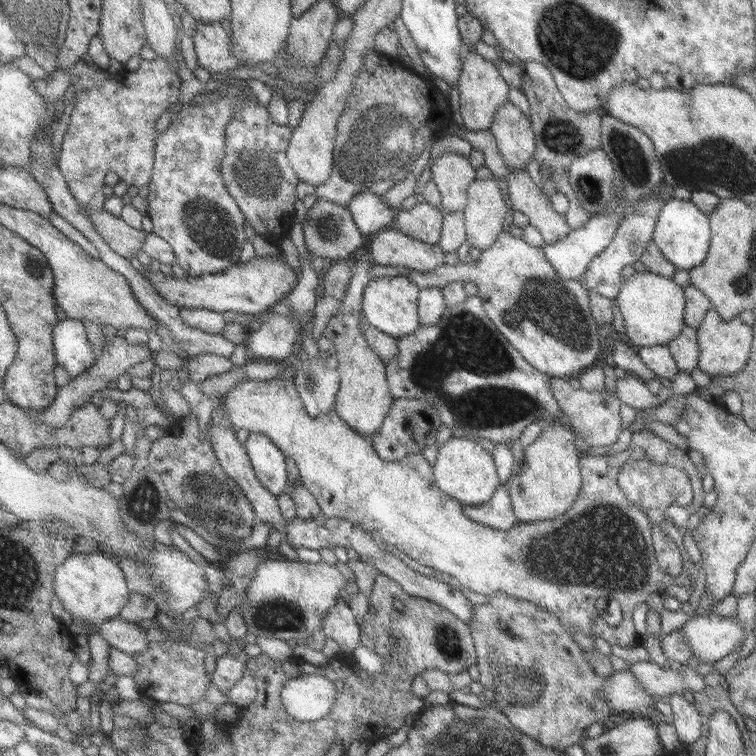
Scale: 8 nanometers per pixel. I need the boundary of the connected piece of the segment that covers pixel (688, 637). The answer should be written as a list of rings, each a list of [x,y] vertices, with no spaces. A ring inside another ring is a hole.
[[[717,614],[694,615],[679,628],[681,637],[698,662],[715,663],[744,640],[743,627],[737,617]]]

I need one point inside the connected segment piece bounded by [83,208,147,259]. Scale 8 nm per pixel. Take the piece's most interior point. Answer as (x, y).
(124, 239)

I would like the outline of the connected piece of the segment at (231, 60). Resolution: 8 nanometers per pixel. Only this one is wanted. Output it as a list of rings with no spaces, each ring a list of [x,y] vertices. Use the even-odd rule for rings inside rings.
[[[197,23],[193,42],[198,64],[212,74],[239,68],[231,36],[221,23]]]

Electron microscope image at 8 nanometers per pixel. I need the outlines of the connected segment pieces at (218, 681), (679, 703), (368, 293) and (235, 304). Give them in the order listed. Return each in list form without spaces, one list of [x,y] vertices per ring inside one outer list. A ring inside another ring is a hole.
[[[240,648],[226,651],[226,654],[217,658],[216,669],[212,676],[212,682],[223,694],[234,687],[241,678],[243,670],[247,667],[247,657]]]
[[[672,694],[667,697],[673,716],[675,734],[683,746],[695,742],[701,736],[701,716],[693,703],[689,703],[683,695]]]
[[[383,276],[371,279],[364,292],[362,308],[367,325],[395,340],[411,335],[419,325],[417,320],[418,285],[407,276]]]
[[[274,255],[271,257],[252,257],[247,263],[237,263],[227,271],[216,275],[203,275],[193,277],[187,275],[179,277],[177,274],[171,276],[155,270],[145,270],[145,277],[149,279],[151,285],[159,294],[167,299],[169,303],[179,306],[179,308],[192,309],[206,308],[215,312],[227,312],[231,310],[235,313],[242,312],[253,316],[261,316],[269,311],[274,304],[285,299],[298,283],[301,270],[297,271],[289,262],[285,255]]]

